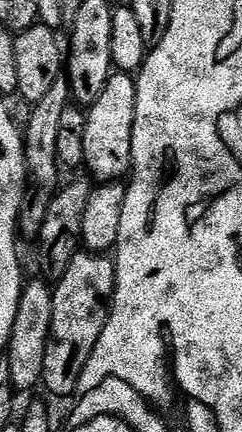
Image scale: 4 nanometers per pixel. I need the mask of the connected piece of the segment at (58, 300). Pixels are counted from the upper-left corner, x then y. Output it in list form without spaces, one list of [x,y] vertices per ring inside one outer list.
[[[78,252],[70,260],[66,272],[54,284],[52,299],[54,300],[54,320],[50,320],[50,336],[46,344],[46,360],[44,361],[43,389],[48,389],[56,398],[71,399],[76,394],[82,372],[98,344],[98,336],[102,336],[102,328],[106,328],[108,312],[112,304],[112,293],[116,291],[116,264],[111,257],[103,254]]]

